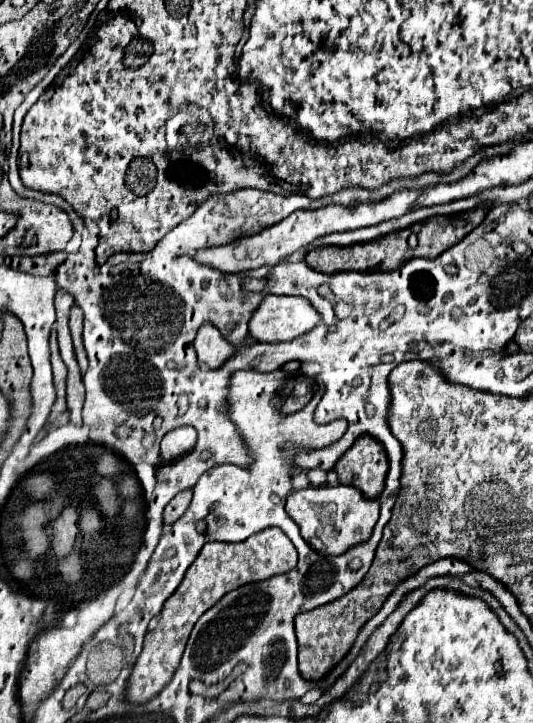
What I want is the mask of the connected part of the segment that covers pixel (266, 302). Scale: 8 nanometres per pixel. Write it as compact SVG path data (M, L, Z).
M266 296L250 320L250 334L258 342L294 340L320 322L318 312L304 298Z

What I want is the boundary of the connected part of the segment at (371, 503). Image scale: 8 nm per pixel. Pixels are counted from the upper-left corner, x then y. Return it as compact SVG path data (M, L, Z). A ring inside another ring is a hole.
M320 486L306 488L300 492L292 492L286 502L286 512L298 524L302 538L320 554L344 554L358 542L366 542L370 538L370 530L380 516L378 498L366 498L354 486Z

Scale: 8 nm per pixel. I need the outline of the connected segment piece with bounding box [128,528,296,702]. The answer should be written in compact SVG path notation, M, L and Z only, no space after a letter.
M266 528L238 544L228 544L228 542L206 544L200 550L198 558L194 560L194 564L188 568L176 592L166 600L160 614L160 624L146 634L144 650L130 676L128 698L134 702L146 702L152 696L156 696L158 690L166 686L166 682L170 682L176 666L180 664L184 646L188 642L194 624L224 594L228 594L230 590L242 584L250 584L254 580L264 580L282 572L290 572L294 566L296 566L296 548L290 542L290 538L286 538L286 534L278 528Z

